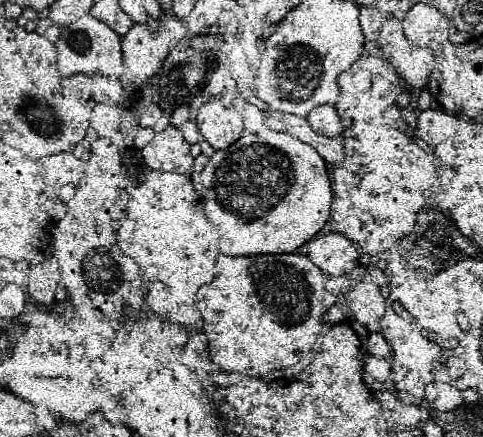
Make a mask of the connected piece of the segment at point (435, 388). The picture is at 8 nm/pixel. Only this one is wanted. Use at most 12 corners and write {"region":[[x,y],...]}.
{"region":[[447,381],[427,385],[425,401],[439,411],[461,405],[461,393]]}

